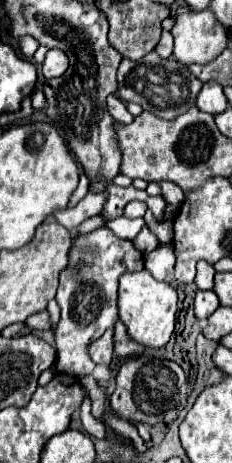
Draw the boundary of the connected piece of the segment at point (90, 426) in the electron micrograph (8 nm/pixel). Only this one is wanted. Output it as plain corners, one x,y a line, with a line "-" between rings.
86,394
84,396
84,402
82,402
82,408
80,408
80,418
82,418
82,426
88,434
92,436
98,436
98,438
104,438
106,436
106,428
100,420
96,420
90,412
90,396

